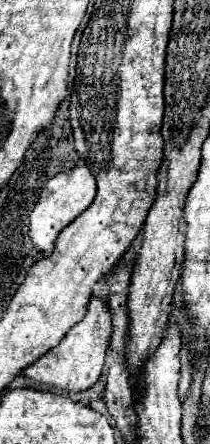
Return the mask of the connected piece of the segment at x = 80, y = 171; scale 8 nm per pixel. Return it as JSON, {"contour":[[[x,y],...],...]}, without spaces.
{"contour":[[[78,164],[72,170],[60,172],[58,176],[50,178],[34,206],[34,210],[30,212],[30,238],[34,242],[34,246],[46,254],[50,254],[56,246],[56,238],[58,234],[76,218],[80,216],[94,200],[96,194],[96,180],[90,172],[90,168],[86,164]]]}

